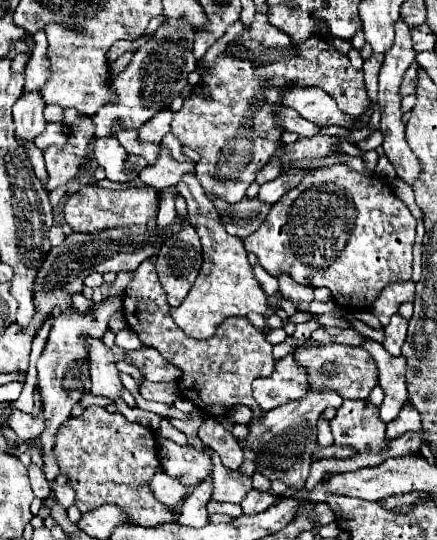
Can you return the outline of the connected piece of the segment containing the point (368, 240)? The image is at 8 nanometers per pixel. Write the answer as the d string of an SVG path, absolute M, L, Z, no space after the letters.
M299 137L295 143L281 145L271 161L281 161L285 167L281 175L301 173L301 183L287 191L269 211L267 219L257 231L243 239L245 249L255 253L259 265L273 277L289 275L299 285L307 287L327 287L333 295L337 307L349 313L369 309L383 287L391 283L403 283L411 279L413 271L413 243L415 243L415 217L411 211L395 197L391 187L377 177L365 177L363 173L353 171L345 163L325 165L315 169L293 167L301 159L327 159L331 155L345 155L339 151L339 137Z

